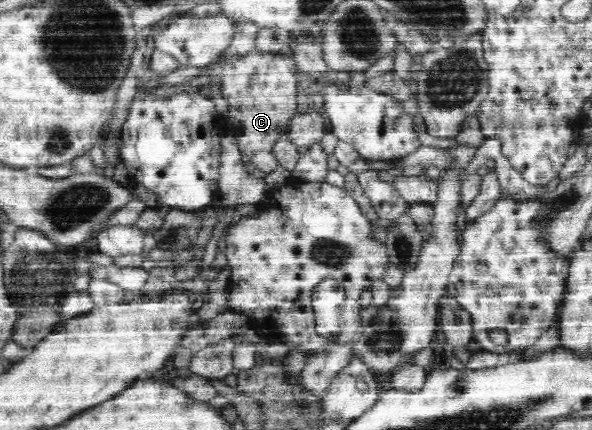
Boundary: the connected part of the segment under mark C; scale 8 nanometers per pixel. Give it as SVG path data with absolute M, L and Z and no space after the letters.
M257 52L246 54L235 65L225 63L203 71L201 75L213 75L223 85L223 95L229 101L229 117L237 130L238 148L246 162L263 172L272 172L278 165L274 147L290 126L293 116L298 113L299 85L298 72L291 60Z

